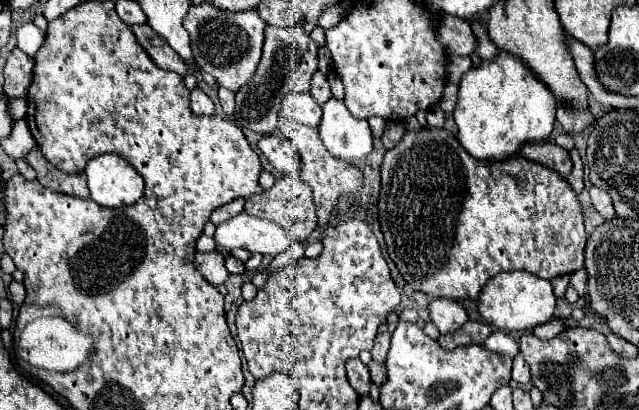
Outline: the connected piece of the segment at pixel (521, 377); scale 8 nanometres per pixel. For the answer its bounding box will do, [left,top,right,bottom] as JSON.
[513,355,529,383]

